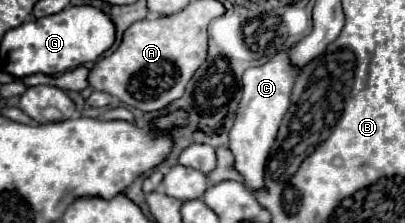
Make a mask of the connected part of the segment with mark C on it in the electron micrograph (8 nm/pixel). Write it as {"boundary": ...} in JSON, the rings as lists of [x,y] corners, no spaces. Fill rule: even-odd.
{"boundary":[[[277,54],[267,64],[249,68],[243,74],[243,98],[235,124],[229,132],[229,150],[235,156],[235,170],[245,178],[245,186],[251,192],[257,192],[265,186],[265,162],[275,142],[279,124],[289,108],[289,96],[295,82],[297,70],[289,64],[289,54]]]}

